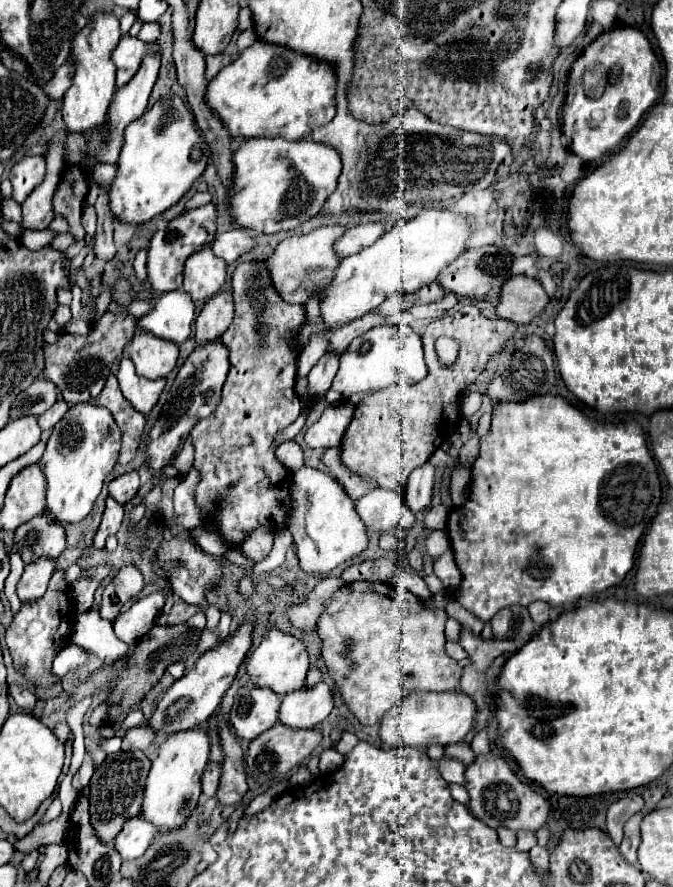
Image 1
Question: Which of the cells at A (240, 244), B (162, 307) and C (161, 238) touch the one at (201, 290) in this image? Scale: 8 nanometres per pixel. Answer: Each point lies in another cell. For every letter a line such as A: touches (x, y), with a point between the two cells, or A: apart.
A: touches (218, 256)
B: touches (187, 293)
C: touches (186, 260)

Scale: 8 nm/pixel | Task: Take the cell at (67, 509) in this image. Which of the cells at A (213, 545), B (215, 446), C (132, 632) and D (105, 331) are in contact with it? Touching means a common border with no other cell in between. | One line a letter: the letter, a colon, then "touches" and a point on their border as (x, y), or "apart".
A: apart
B: apart
C: apart
D: touches (81, 401)

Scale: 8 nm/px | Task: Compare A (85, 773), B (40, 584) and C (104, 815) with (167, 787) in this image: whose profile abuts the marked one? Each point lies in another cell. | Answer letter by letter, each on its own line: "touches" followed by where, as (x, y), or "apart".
A: apart
B: apart
C: touches (144, 788)

